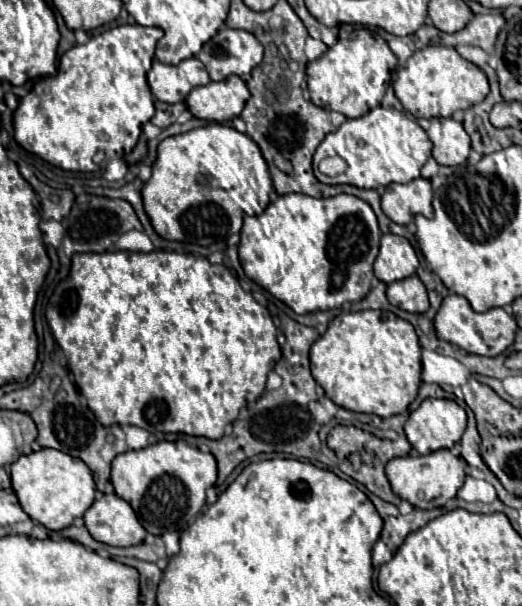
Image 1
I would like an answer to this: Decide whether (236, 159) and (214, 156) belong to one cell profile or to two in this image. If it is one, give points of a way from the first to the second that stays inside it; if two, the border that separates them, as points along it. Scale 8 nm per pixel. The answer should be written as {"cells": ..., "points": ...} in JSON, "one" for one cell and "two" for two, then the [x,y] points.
{"cells":"one","points":[[225,158]]}

